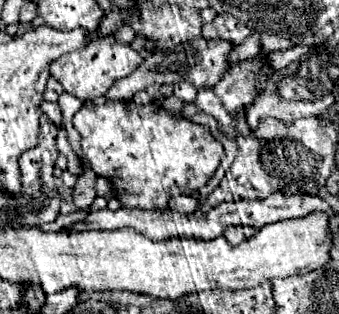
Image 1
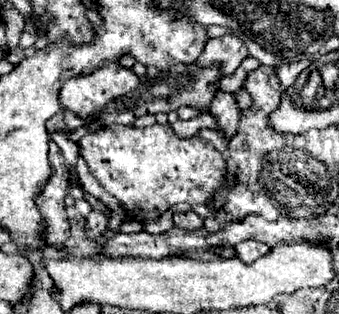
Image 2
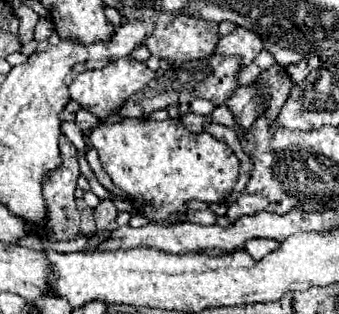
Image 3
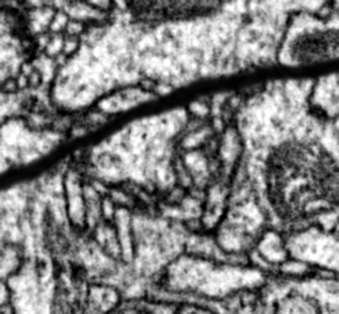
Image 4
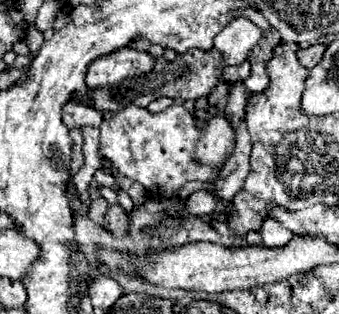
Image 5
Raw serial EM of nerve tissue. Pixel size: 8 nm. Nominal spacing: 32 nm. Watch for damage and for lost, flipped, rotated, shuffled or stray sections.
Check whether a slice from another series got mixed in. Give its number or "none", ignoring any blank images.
none

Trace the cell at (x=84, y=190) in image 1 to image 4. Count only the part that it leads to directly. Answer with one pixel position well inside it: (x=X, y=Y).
(x=107, y=234)

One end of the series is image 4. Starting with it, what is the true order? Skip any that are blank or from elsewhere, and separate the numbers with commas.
4, 5, 2, 3, 1

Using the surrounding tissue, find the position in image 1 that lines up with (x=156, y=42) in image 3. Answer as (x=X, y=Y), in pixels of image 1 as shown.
(x=140, y=25)

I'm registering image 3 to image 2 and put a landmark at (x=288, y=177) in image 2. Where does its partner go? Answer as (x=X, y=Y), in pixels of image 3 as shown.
(x=299, y=174)

